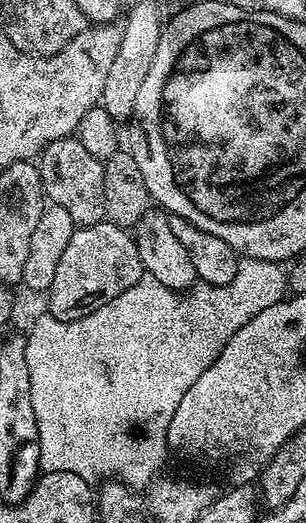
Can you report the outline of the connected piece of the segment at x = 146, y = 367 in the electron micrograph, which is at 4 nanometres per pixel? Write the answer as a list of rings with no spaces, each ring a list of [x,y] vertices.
[[[245,258],[238,261],[235,280],[226,286],[206,286],[197,284],[188,292],[178,292],[159,284],[159,280],[143,276],[127,292],[115,296],[103,308],[91,312],[86,318],[80,318],[74,322],[64,322],[47,312],[33,322],[29,334],[25,338],[25,355],[27,356],[27,373],[31,376],[31,408],[35,408],[35,424],[37,425],[37,439],[41,445],[41,470],[44,473],[51,472],[75,472],[83,481],[92,483],[93,478],[103,478],[102,480],[116,480],[134,492],[141,492],[150,485],[157,469],[165,462],[167,455],[167,428],[171,424],[171,416],[175,416],[175,408],[179,408],[179,400],[183,400],[187,388],[211,368],[211,364],[223,352],[227,340],[247,324],[247,320],[255,320],[259,312],[266,308],[271,308],[271,304],[282,301],[287,294],[287,274],[278,263],[259,260],[258,258]]]

